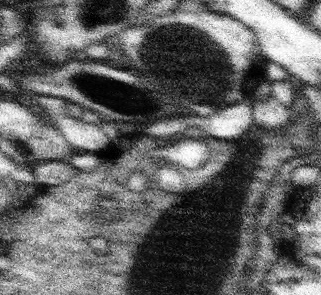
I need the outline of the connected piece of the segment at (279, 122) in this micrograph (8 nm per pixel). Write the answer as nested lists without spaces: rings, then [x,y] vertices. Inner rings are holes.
[[[273,95],[266,99],[252,100],[254,124],[263,129],[283,129],[291,122],[290,108],[285,107]]]

